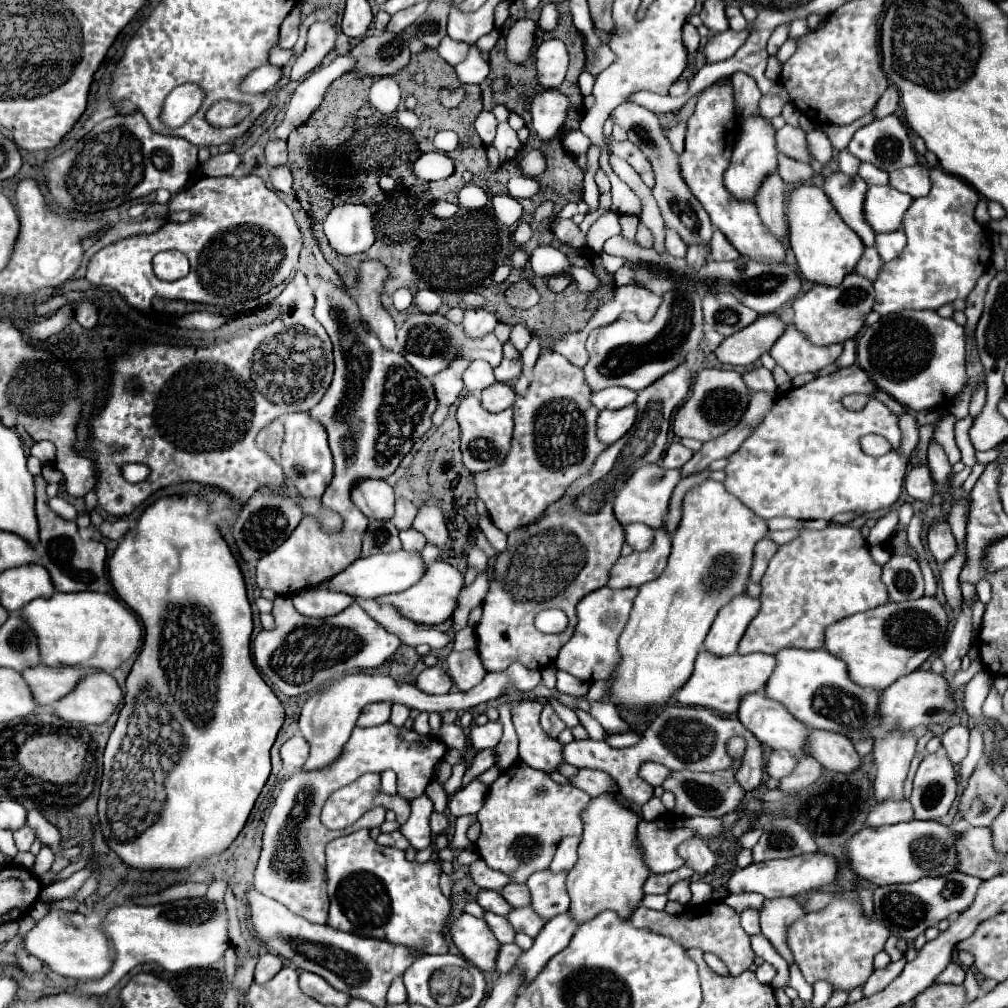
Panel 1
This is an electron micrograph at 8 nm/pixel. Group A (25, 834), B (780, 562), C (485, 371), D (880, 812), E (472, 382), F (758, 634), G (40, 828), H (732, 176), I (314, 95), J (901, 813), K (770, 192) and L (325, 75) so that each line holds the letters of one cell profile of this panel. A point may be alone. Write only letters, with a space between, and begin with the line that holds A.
A
B F
C E
D J
G
H
I L
K

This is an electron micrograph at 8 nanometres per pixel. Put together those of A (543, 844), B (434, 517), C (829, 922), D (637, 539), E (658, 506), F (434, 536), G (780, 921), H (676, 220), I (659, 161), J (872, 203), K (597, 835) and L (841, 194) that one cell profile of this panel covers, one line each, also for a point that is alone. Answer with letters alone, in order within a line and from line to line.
A
B F
C
D
E
G
H I
J
K
L

